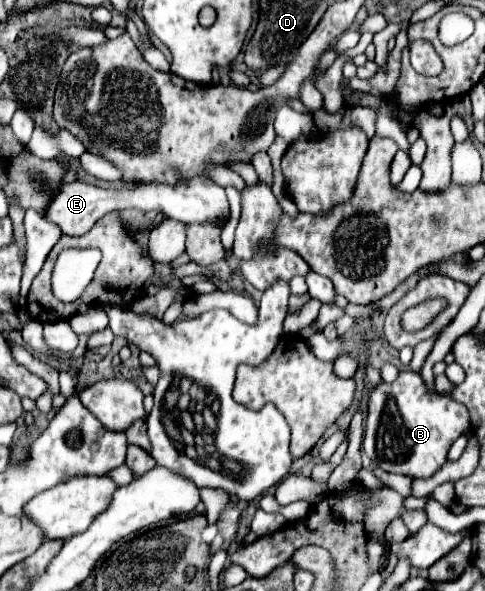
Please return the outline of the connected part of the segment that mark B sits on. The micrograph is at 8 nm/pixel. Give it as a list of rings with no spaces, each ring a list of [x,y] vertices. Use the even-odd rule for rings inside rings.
[[[399,370],[393,384],[379,382],[367,392],[363,450],[381,470],[431,478],[445,464],[449,446],[469,430],[467,408],[449,396],[429,394],[421,376],[411,370]]]

